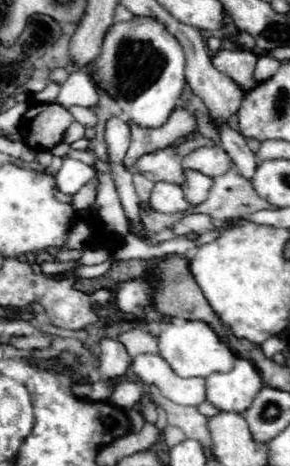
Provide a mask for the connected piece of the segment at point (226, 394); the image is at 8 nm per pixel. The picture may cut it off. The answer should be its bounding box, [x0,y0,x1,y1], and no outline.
[205,357,261,413]

